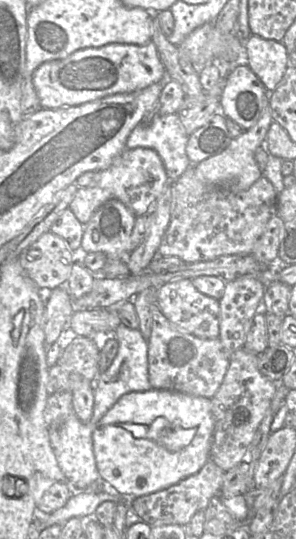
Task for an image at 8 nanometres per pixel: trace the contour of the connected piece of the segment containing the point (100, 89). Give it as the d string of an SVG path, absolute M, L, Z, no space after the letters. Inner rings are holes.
M152 41L144 45L110 43L79 49L64 59L42 63L32 74L44 109L77 106L109 95L130 93L166 79L166 70Z

